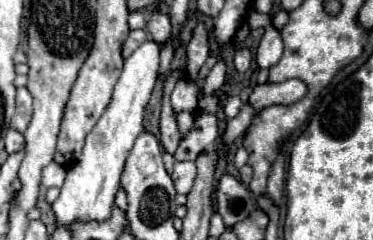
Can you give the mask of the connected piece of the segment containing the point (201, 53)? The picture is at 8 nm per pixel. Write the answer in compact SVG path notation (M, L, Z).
M197 24L193 32L193 40L187 46L187 76L195 78L199 68L209 56L209 42L207 42L207 28L205 24Z

